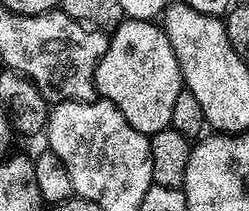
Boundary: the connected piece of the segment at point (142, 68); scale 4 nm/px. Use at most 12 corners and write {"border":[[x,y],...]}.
{"border":[[155,20],[111,30],[96,91],[134,131],[169,128],[178,59]]}

